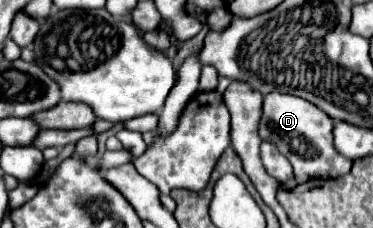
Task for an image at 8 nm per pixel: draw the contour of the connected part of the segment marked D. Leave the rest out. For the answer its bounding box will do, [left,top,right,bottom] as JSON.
[260,92,352,182]

